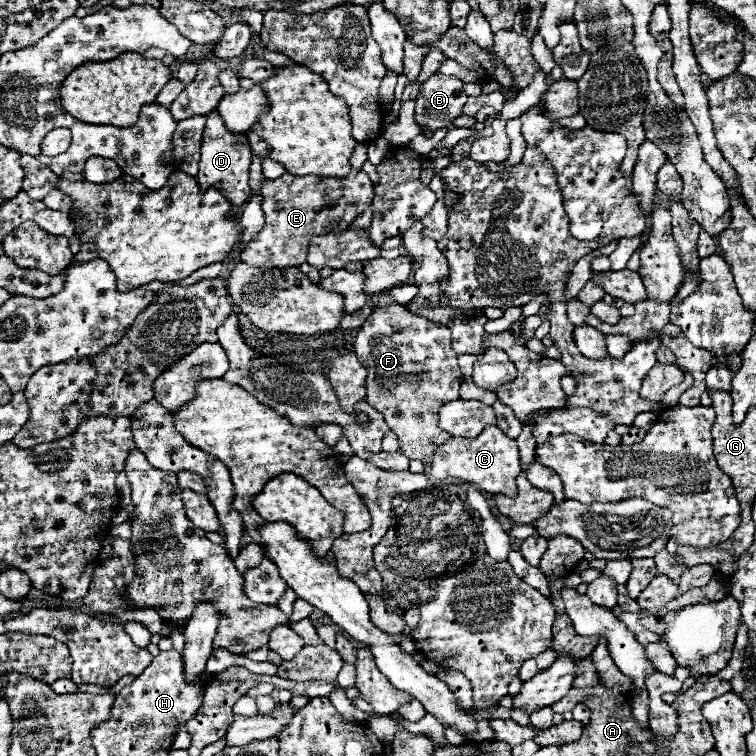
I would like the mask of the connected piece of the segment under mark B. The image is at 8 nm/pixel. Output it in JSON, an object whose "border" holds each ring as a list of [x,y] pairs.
{"border":[[[431,76],[421,84],[415,106],[415,122],[427,132],[449,126],[457,116],[461,116],[467,94],[463,92],[463,82],[455,76]]]}

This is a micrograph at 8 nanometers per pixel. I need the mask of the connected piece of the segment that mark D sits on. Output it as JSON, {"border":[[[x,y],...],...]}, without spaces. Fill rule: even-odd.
{"border":[[[215,110],[209,112],[207,126],[203,132],[199,174],[195,180],[199,182],[199,188],[203,188],[203,192],[207,188],[217,188],[219,192],[223,192],[223,196],[227,196],[227,200],[231,202],[231,216],[237,216],[239,208],[243,208],[243,204],[251,198],[251,188],[247,184],[249,164],[251,164],[251,150],[249,150],[247,136],[245,134],[231,134],[225,128],[221,116]]]}

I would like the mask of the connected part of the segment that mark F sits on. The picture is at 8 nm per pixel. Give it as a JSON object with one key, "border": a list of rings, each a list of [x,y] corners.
{"border":[[[379,294],[377,308],[363,322],[353,344],[355,354],[367,368],[367,402],[397,434],[399,450],[409,460],[427,460],[451,438],[437,424],[439,408],[459,398],[461,370],[451,342],[447,326],[419,318],[389,294]]]}

